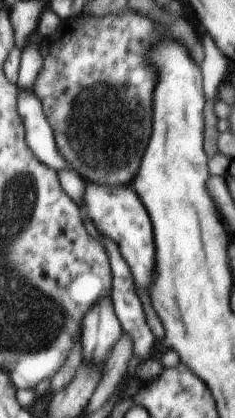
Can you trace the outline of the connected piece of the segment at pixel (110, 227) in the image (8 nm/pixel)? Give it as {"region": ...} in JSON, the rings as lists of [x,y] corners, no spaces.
{"region":[[[88,181],[83,197],[83,209],[84,220],[89,219],[100,233],[119,245],[124,259],[128,261],[136,277],[136,285],[150,287],[156,271],[154,225],[138,193],[130,187],[114,187]]]}

